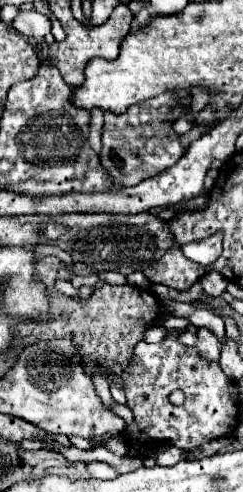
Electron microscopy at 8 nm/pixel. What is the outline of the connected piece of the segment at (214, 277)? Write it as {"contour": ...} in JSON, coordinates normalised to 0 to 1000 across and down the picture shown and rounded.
{"contour":[[[860,551],[860,555],[844,555],[827,563],[827,579],[835,579],[835,591],[852,600],[901,604],[901,600],[918,600],[918,591],[934,583],[934,567],[909,555],[893,555],[893,551]]]}

